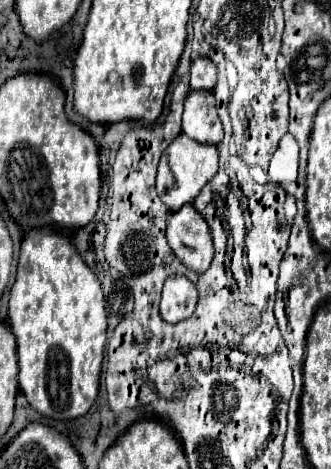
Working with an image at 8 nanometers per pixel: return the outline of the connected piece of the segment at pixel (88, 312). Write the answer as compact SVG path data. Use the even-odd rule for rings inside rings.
M46 228L32 230L24 236L16 280L10 290L8 316L18 344L20 390L28 398L28 404L36 412L56 420L72 420L84 416L98 396L108 322L100 280L80 258L70 238Z

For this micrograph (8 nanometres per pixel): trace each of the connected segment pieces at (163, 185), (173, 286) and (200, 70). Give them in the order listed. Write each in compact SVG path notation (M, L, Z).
M180 134L174 138L174 142L164 150L160 158L156 192L160 200L168 206L168 210L176 212L184 204L192 202L204 188L204 184L214 178L216 172L218 172L218 148L214 144L198 144L196 140L190 140L186 134Z
M170 276L164 282L160 298L160 316L166 322L180 322L192 316L196 308L198 292L186 276Z
M196 56L190 70L190 88L192 90L212 90L216 86L216 64L206 56Z

